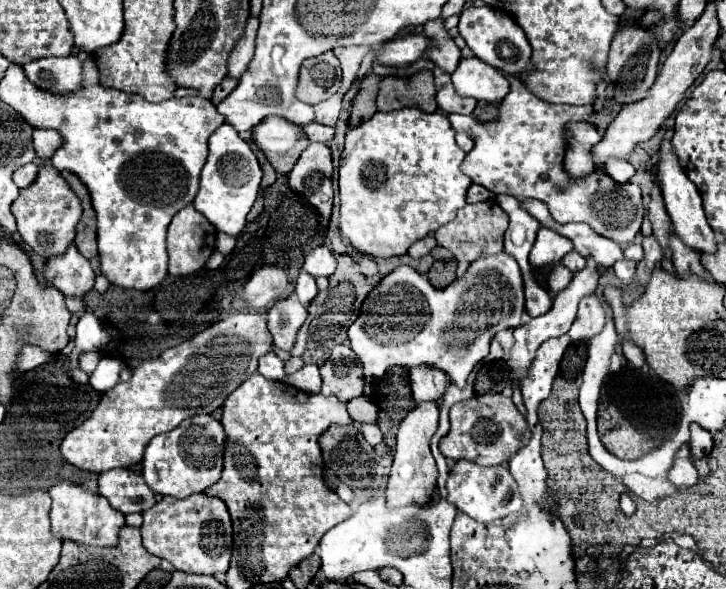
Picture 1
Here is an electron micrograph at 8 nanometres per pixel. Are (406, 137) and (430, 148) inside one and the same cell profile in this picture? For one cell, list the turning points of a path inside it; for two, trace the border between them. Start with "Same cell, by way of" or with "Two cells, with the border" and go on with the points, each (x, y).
Same cell, by way of (417, 143)

